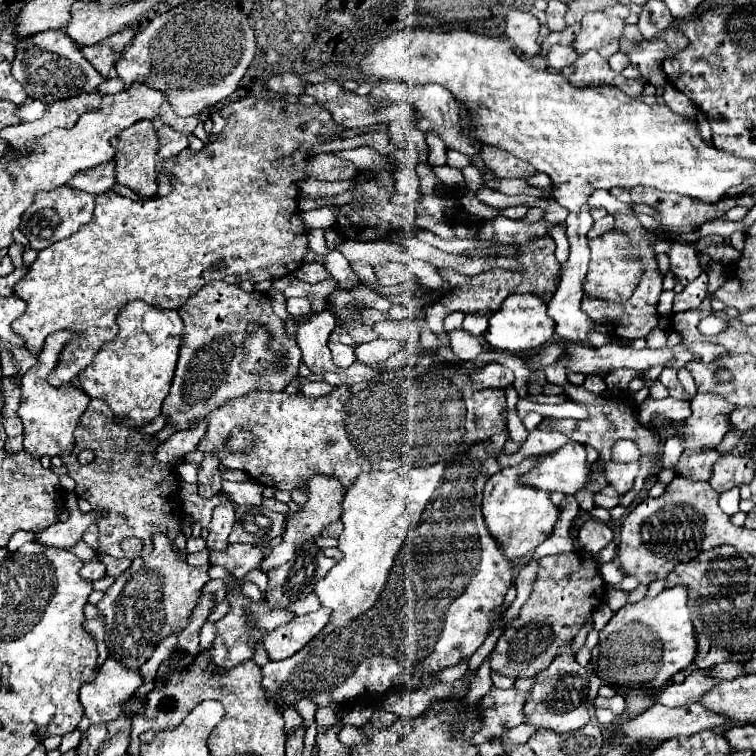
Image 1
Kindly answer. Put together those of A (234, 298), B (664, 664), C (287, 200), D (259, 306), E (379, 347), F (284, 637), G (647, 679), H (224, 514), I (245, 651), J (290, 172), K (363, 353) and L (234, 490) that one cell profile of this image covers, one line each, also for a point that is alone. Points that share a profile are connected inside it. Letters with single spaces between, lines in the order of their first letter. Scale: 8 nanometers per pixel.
A D
B G
C J
E K
F
H
I
L

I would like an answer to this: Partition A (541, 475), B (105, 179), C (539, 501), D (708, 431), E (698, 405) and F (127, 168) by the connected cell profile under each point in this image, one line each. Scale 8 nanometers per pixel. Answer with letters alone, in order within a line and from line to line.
A
B
C
D E
F

